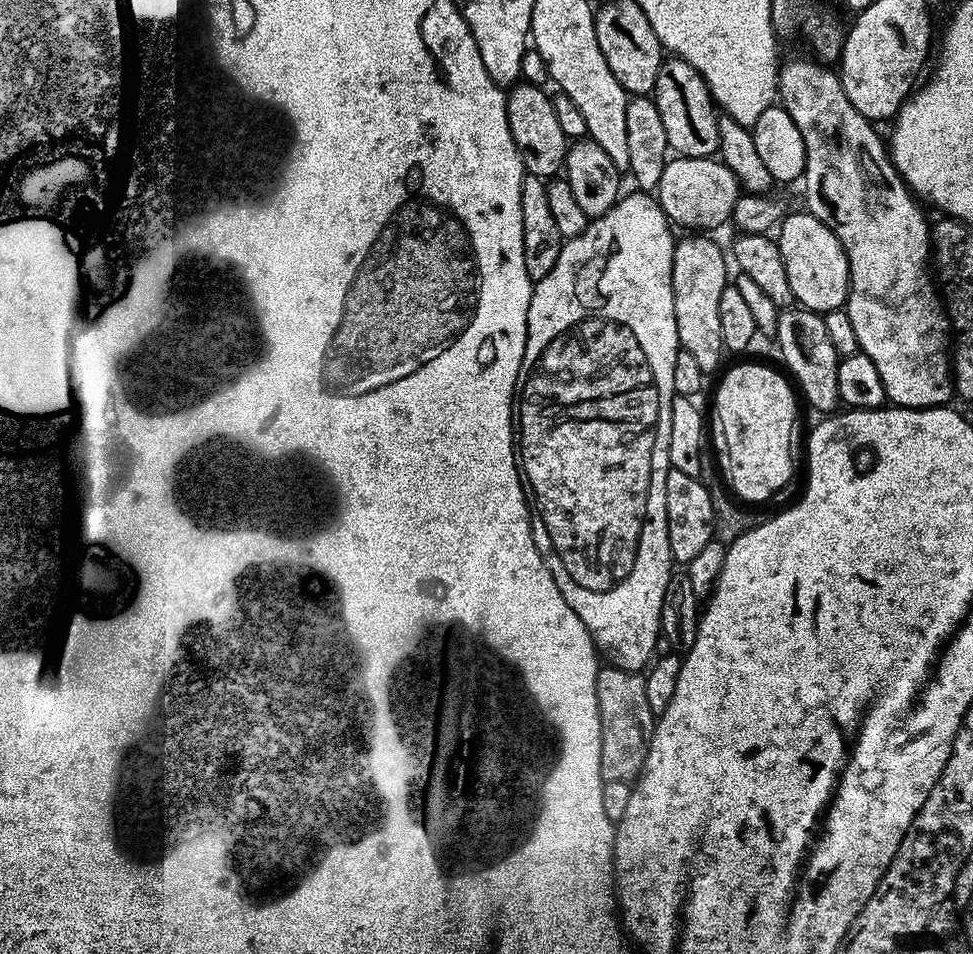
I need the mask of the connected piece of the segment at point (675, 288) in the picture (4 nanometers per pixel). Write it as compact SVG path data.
M688 234L685 240L676 240L674 262L672 263L672 293L674 294L674 314L678 322L675 339L679 347L698 361L698 366L706 374L719 373L720 359L726 356L722 342L722 326L718 322L718 301L722 290L729 287L729 261L726 252L719 248L711 235Z

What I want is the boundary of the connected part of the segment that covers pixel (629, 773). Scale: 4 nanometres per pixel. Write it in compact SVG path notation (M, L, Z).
M611 666L596 669L596 697L600 715L600 778L610 782L632 782L644 771L648 757L648 747L652 741L652 732L656 728L657 716L650 710L646 698L646 682L640 672L631 672Z

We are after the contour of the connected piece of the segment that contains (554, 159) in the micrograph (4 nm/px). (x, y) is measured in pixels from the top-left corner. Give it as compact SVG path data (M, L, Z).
M517 83L506 96L510 134L520 152L525 173L529 176L552 178L564 167L564 157L568 154L570 141L562 134L562 126L558 126L552 96L532 84L524 83Z

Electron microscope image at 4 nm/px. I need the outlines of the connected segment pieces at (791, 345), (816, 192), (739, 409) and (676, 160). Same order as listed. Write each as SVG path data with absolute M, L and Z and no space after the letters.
M789 306L780 313L774 339L776 339L777 346L780 347L780 356L784 359L785 366L783 365L783 367L790 373L799 395L803 399L805 396L809 406L817 408L820 414L835 413L840 404L838 394L840 362L834 345L830 343L823 315L812 312L808 308Z
M815 58L809 60L788 60L779 65L776 73L776 90L779 103L790 114L794 126L798 126L798 134L802 134L804 143L804 170L802 185L804 184L803 207L811 216L818 218L827 228L840 239L844 253L848 255L848 302L846 310L850 314L850 323L854 326L854 334L858 334L860 351L865 352L878 366L878 378L882 378L882 386L886 390L888 400L898 408L943 408L954 396L954 368L950 363L950 321L947 311L942 307L941 297L938 295L937 285L934 283L933 273L930 271L930 220L924 217L921 205L914 199L911 188L905 184L900 171L892 165L889 149L880 141L876 133L877 125L866 119L850 104L849 98L842 88L842 82L831 67L825 66Z
M736 364L726 372L716 388L718 403L736 404L733 420L724 432L729 460L726 480L741 501L760 506L792 476L792 427L796 424L798 396L783 371L775 372L764 364Z
M671 157L662 170L655 195L668 220L684 230L713 231L732 217L733 204L741 193L737 178L718 158Z

